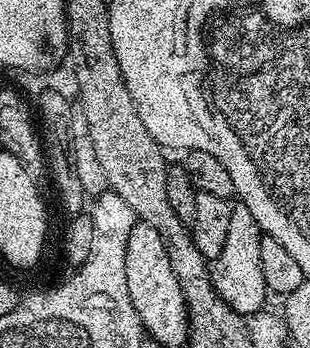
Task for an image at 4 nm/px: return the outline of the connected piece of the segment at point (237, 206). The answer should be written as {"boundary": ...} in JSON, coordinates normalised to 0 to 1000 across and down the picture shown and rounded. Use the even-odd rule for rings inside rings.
{"boundary":[[[758,583],[745,592],[739,618],[739,655],[732,684],[726,684],[726,713],[713,718],[713,733],[677,753],[681,799],[687,825],[752,894],[806,905],[839,897],[852,885],[848,862],[868,853],[855,787],[842,779],[842,687],[855,678],[835,658],[829,629],[803,618],[803,595],[781,583]]]}

